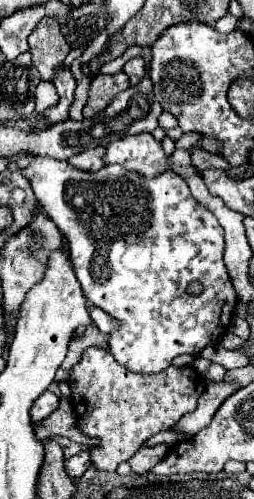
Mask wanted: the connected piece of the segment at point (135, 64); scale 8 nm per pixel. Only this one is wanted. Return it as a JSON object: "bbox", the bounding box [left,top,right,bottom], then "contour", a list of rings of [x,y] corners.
{"bbox":[122,57,144,85],"contour":[[[132,57],[124,69],[122,69],[128,77],[130,77],[130,85],[136,85],[140,79],[142,79],[142,73],[144,73],[144,59],[142,57]]]}

